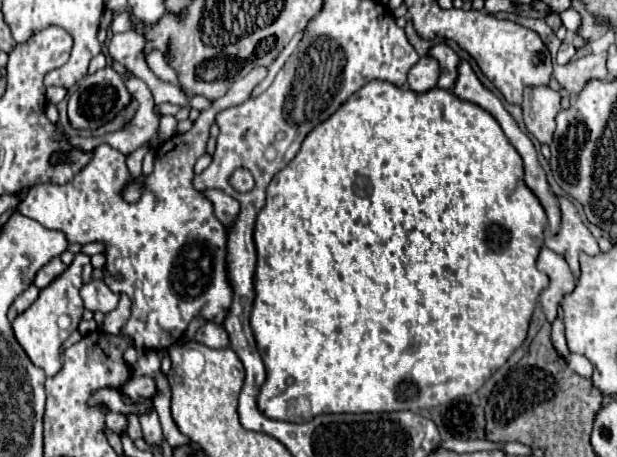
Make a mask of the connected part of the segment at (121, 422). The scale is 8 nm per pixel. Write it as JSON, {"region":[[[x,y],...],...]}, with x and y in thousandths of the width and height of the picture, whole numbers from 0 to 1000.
{"region":[[[172,886],[165,891],[165,899],[172,904],[170,928],[175,937],[190,950],[206,943],[206,919],[201,906],[175,899]]]}

